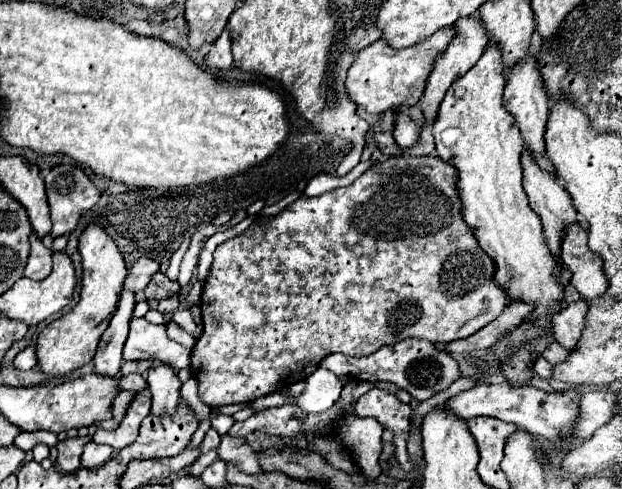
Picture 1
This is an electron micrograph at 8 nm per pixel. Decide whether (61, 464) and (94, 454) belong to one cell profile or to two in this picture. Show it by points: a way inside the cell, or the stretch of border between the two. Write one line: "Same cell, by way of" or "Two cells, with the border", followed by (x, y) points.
Two cells, with the border (82, 466), (80, 462), (81, 455), (83, 454), (84, 448), (92, 440)

